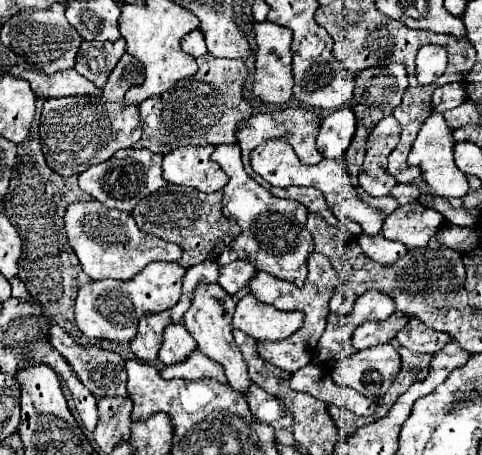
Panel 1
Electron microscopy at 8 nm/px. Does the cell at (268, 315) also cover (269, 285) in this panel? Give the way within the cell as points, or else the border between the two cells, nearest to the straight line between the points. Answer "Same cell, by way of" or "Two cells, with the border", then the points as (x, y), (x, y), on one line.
Two cells, with the border (248, 290), (252, 291), (262, 302), (271, 304), (278, 308), (278, 310), (301, 310), (305, 314), (302, 328), (293, 336), (274, 343), (257, 341)

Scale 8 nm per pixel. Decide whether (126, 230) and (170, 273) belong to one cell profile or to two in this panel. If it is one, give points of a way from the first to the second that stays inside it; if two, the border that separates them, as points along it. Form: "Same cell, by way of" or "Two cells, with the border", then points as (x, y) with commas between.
Two cells, with the border (120, 280), (122, 282), (133, 280), (134, 276), (137, 276), (138, 272), (144, 270), (148, 264), (157, 261), (163, 261), (163, 263), (177, 262)

